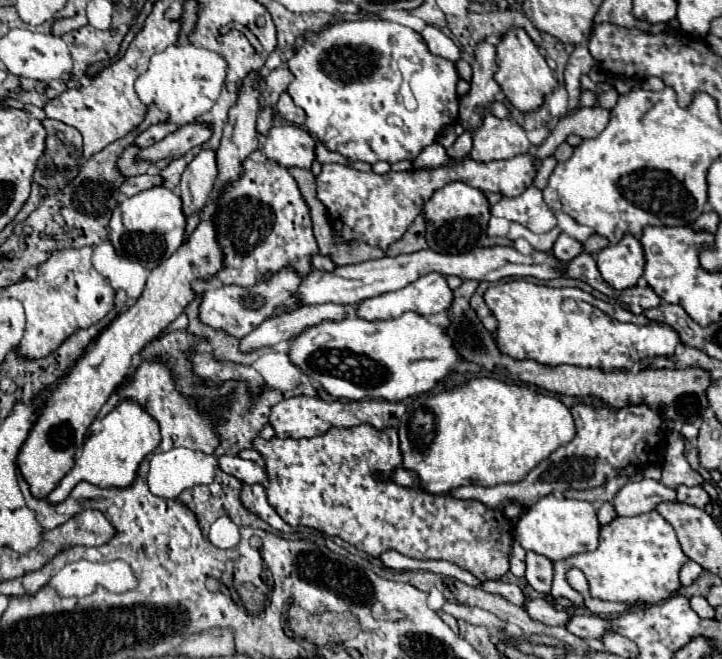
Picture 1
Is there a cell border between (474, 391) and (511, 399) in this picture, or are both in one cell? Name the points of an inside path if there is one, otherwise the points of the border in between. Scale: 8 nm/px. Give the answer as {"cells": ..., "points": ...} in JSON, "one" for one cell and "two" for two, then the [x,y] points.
{"cells":"one","points":[[493,390]]}

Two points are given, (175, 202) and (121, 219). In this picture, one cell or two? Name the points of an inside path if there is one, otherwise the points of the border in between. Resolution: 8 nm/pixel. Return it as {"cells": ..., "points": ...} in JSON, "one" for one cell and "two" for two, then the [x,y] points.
{"cells":"one","points":[[129,213]]}

